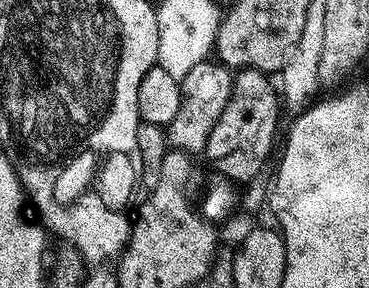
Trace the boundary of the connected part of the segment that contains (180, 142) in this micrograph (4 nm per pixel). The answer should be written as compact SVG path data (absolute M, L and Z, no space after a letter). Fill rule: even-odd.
M206 60L194 65L189 74L181 79L181 108L177 110L177 116L173 116L170 126L166 127L168 143L174 149L185 150L192 156L202 155L207 149L209 134L221 120L222 113L231 100L234 84L232 67L224 66L218 60Z

